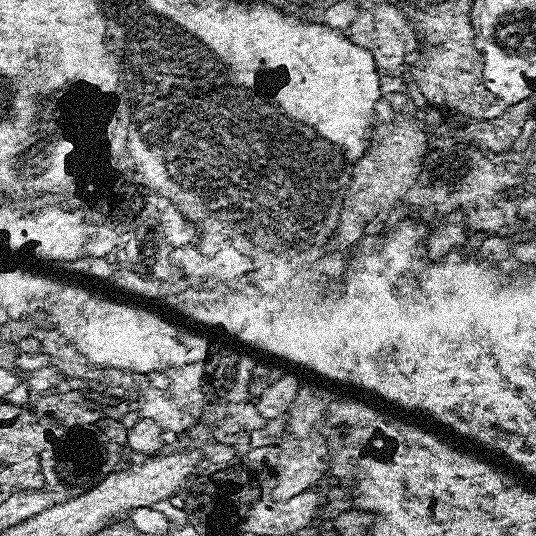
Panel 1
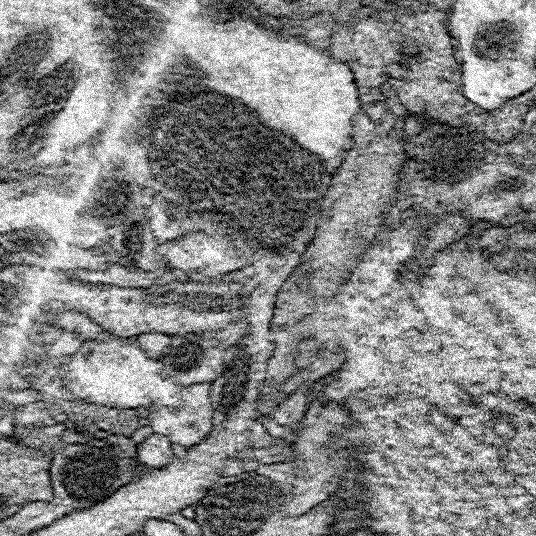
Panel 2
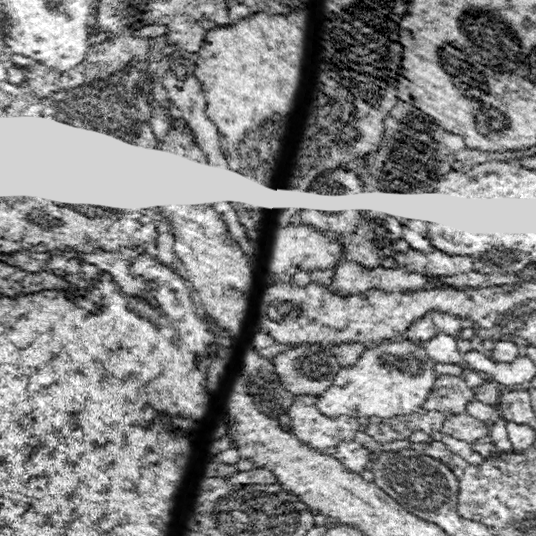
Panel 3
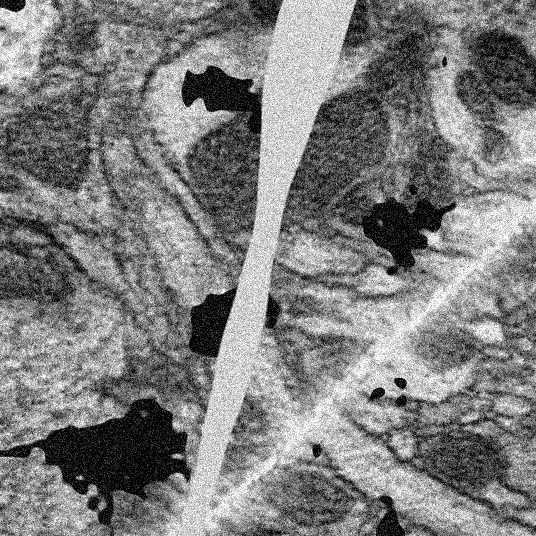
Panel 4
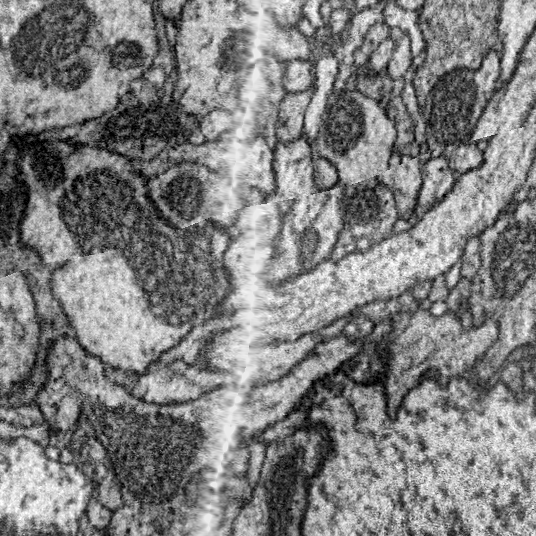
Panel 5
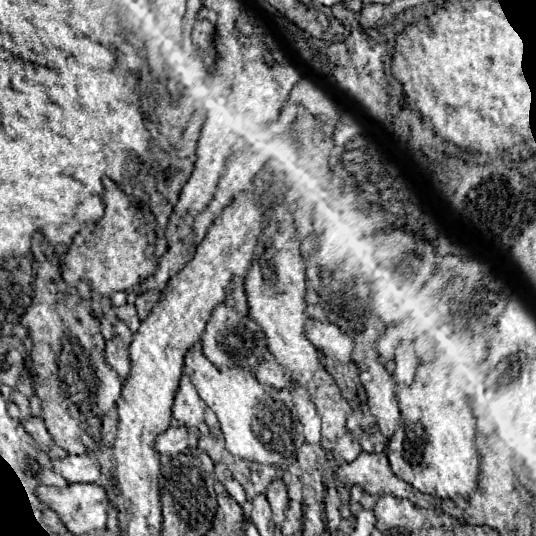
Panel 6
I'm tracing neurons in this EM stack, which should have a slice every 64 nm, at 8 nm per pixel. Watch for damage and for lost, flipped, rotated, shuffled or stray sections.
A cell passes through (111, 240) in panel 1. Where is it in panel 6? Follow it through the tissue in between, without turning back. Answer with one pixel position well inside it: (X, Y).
(406, 364)

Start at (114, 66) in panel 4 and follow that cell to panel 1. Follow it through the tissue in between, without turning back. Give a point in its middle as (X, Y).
(382, 30)

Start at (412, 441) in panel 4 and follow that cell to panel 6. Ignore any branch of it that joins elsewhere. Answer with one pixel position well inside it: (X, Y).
(172, 442)

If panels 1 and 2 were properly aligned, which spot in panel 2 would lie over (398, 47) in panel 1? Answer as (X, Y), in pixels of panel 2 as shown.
(376, 58)

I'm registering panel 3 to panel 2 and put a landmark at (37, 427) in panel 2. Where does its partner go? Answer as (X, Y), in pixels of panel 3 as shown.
(470, 443)

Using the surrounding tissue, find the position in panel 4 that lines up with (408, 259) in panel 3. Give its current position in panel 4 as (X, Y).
(432, 262)

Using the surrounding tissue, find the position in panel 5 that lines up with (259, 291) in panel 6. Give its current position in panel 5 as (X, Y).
(322, 242)

